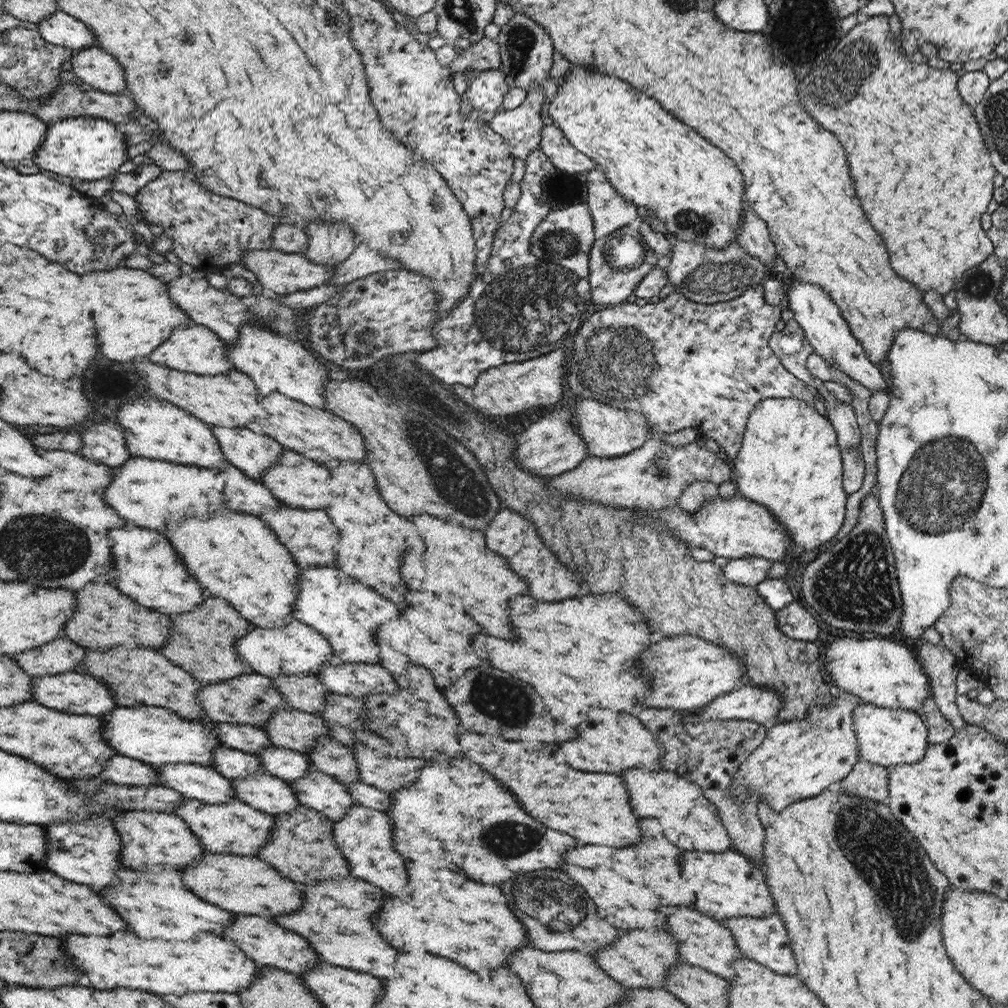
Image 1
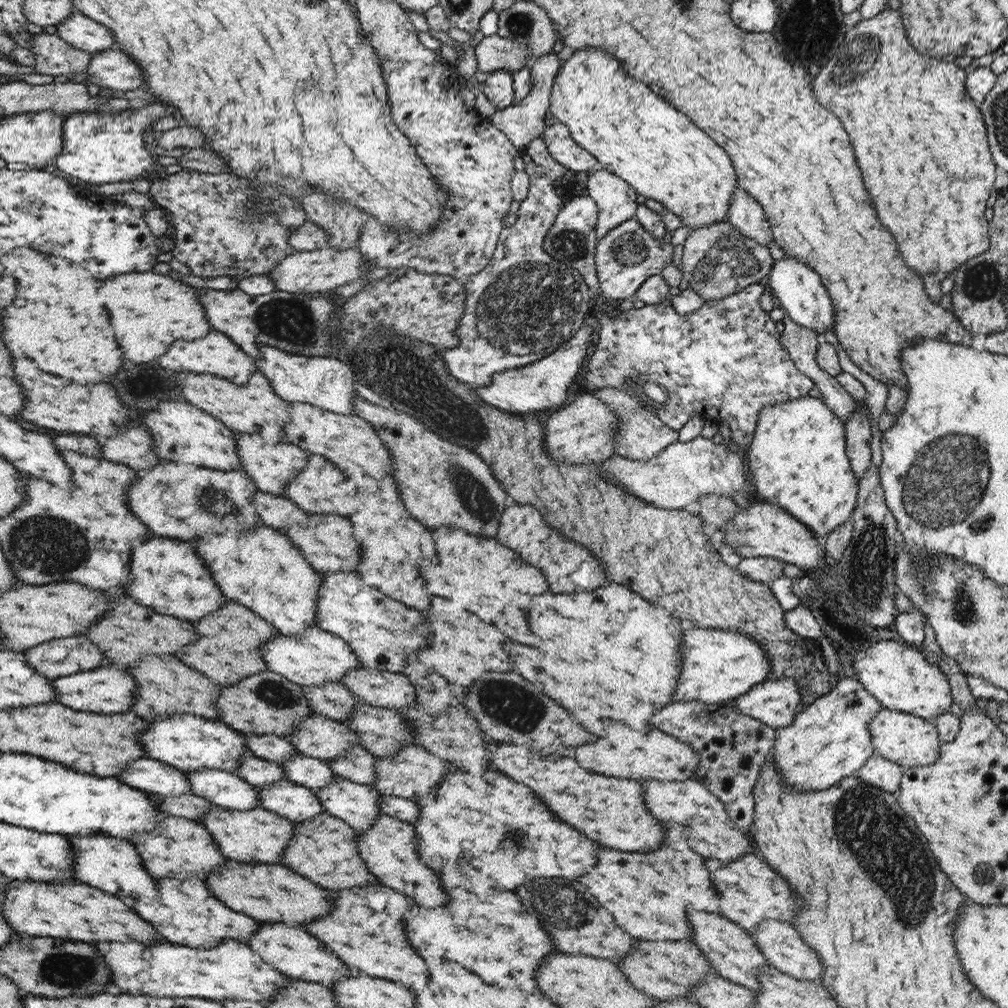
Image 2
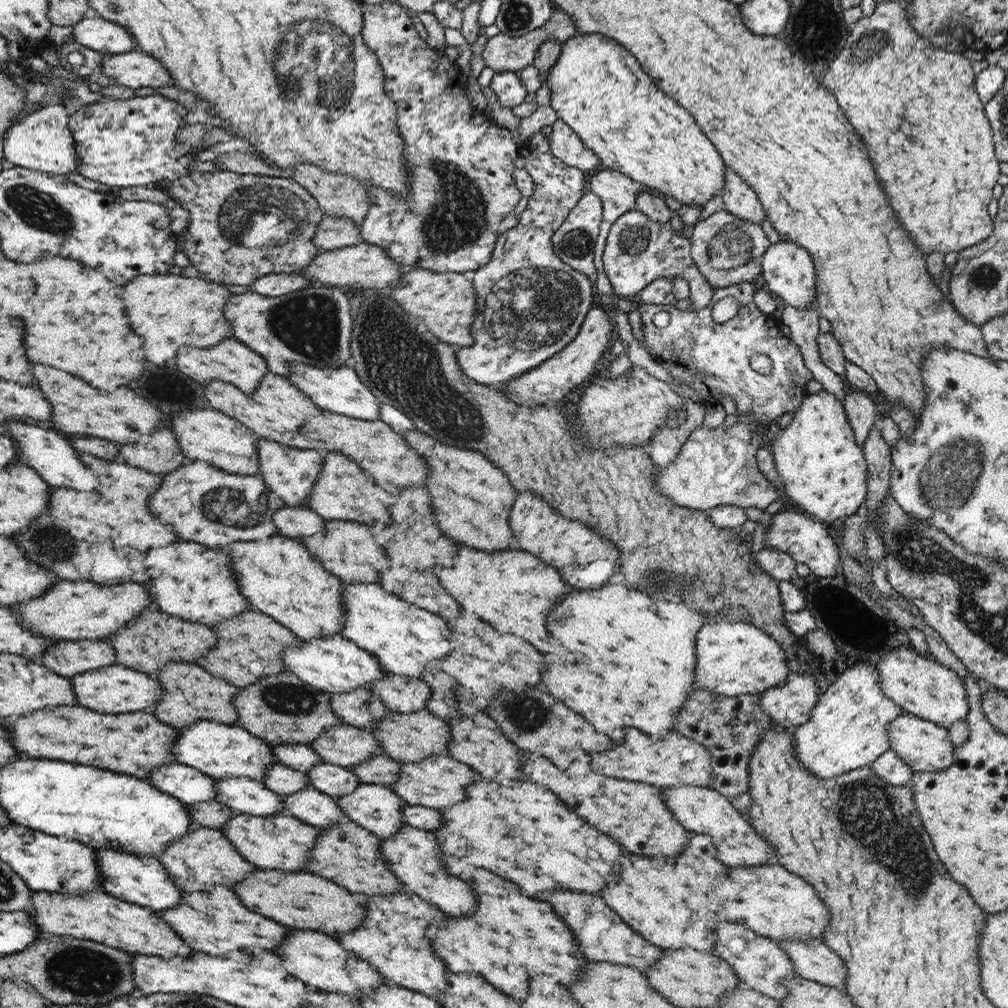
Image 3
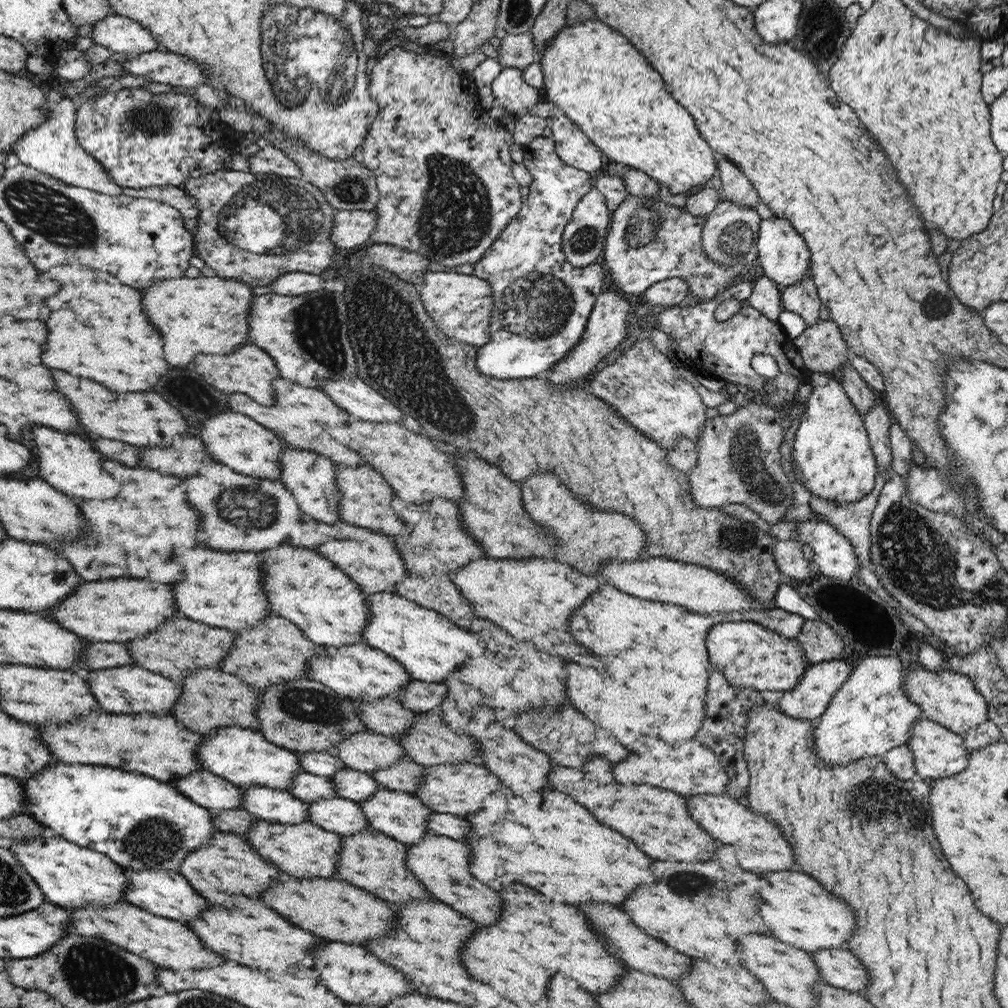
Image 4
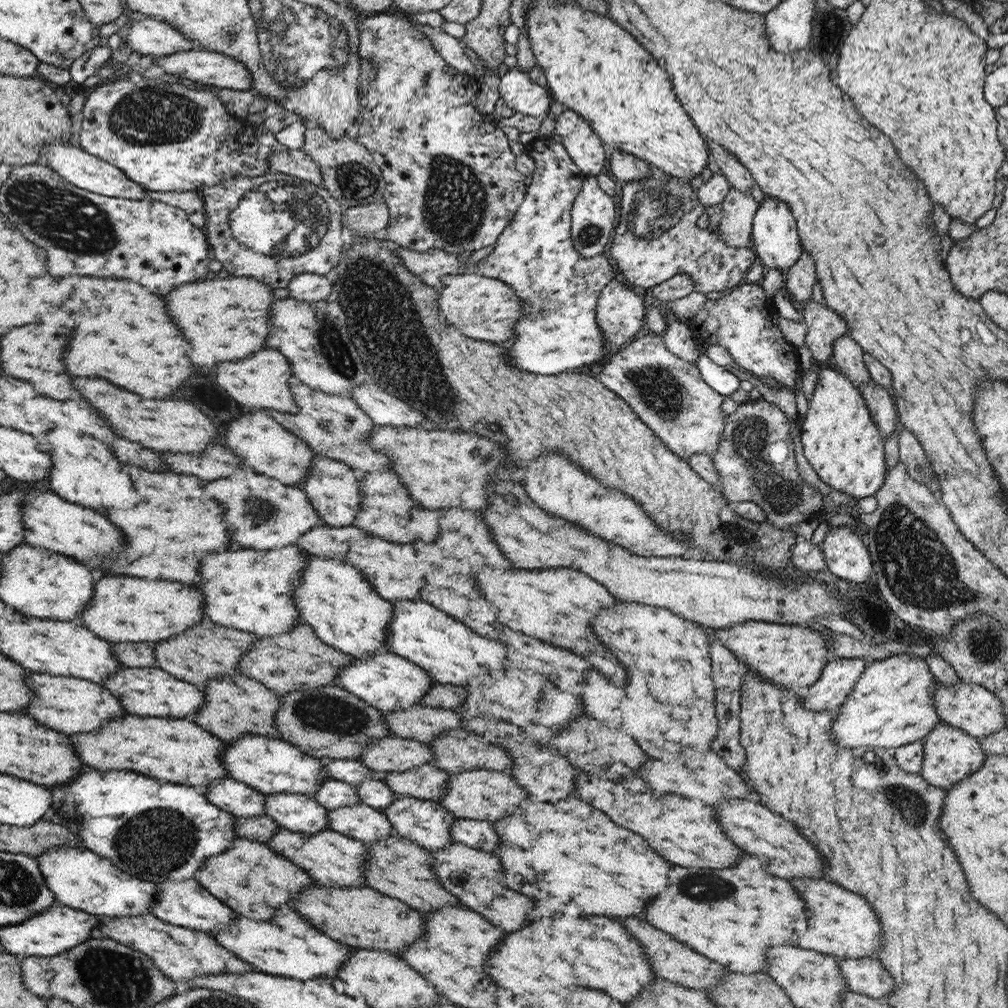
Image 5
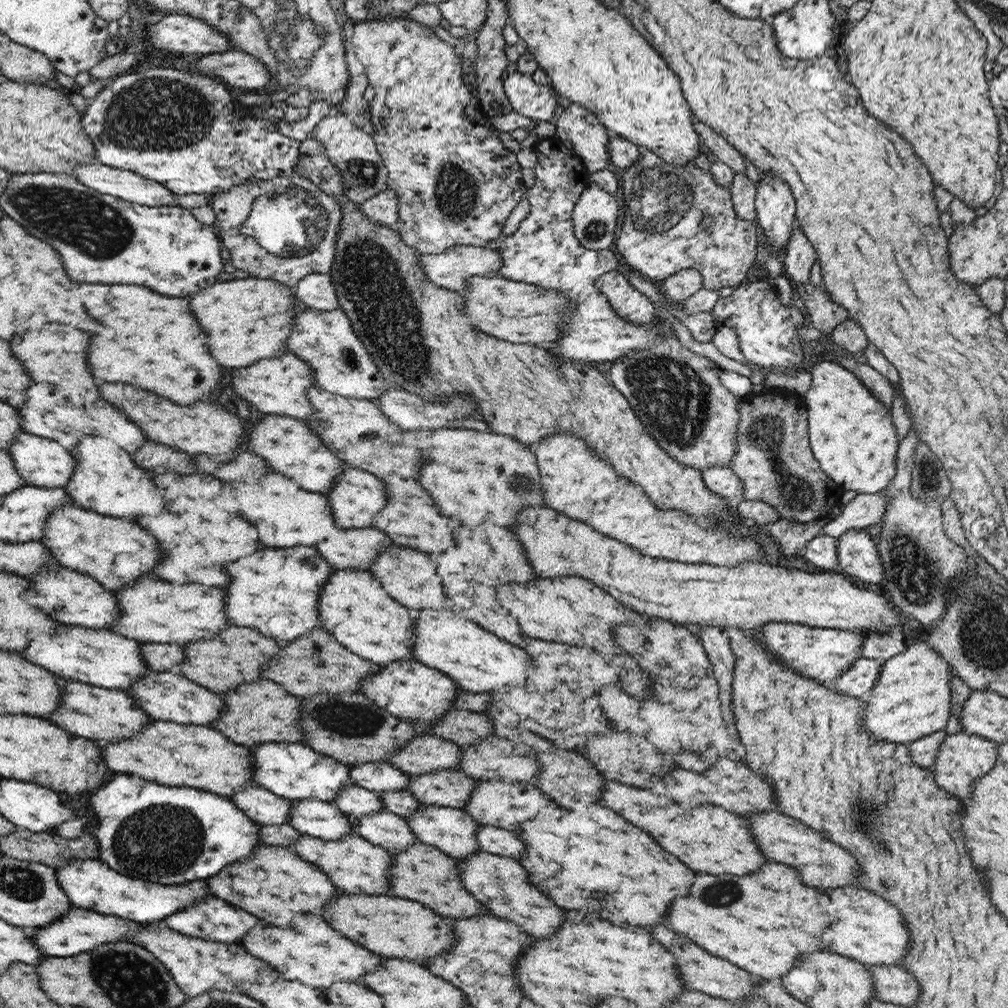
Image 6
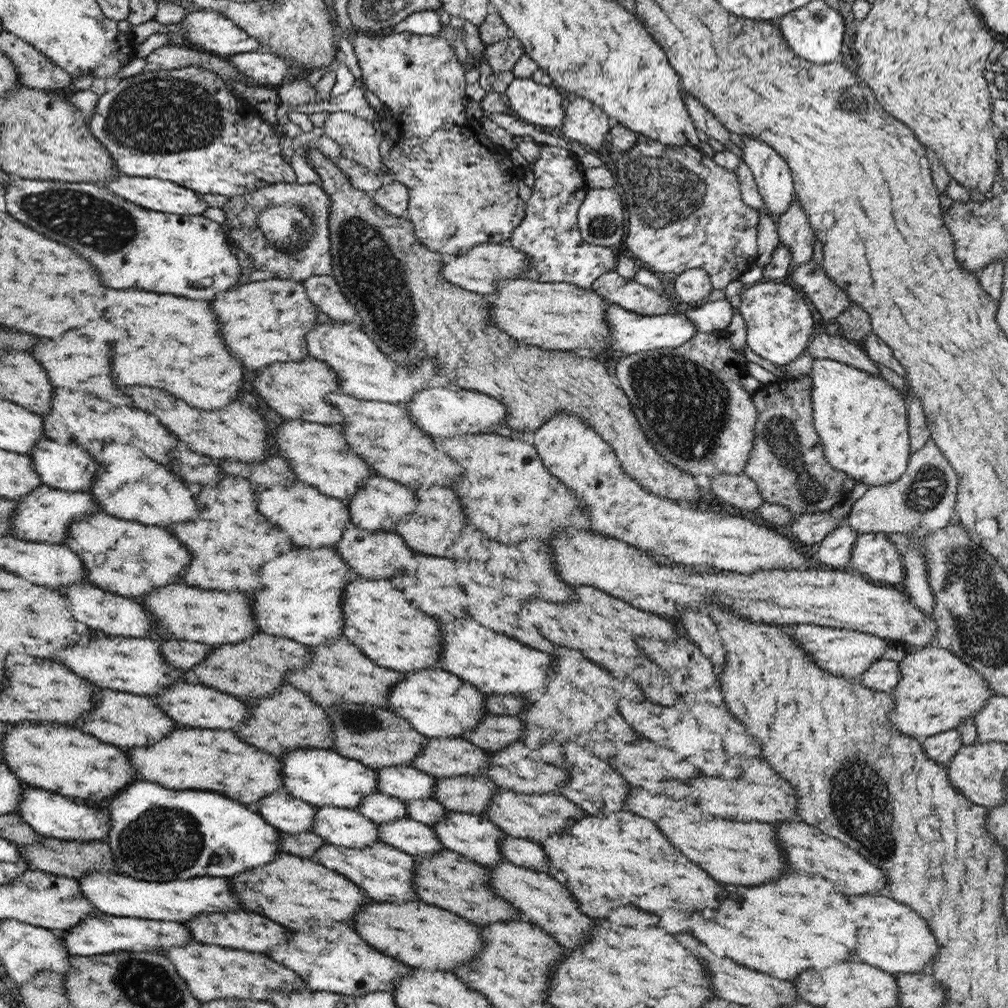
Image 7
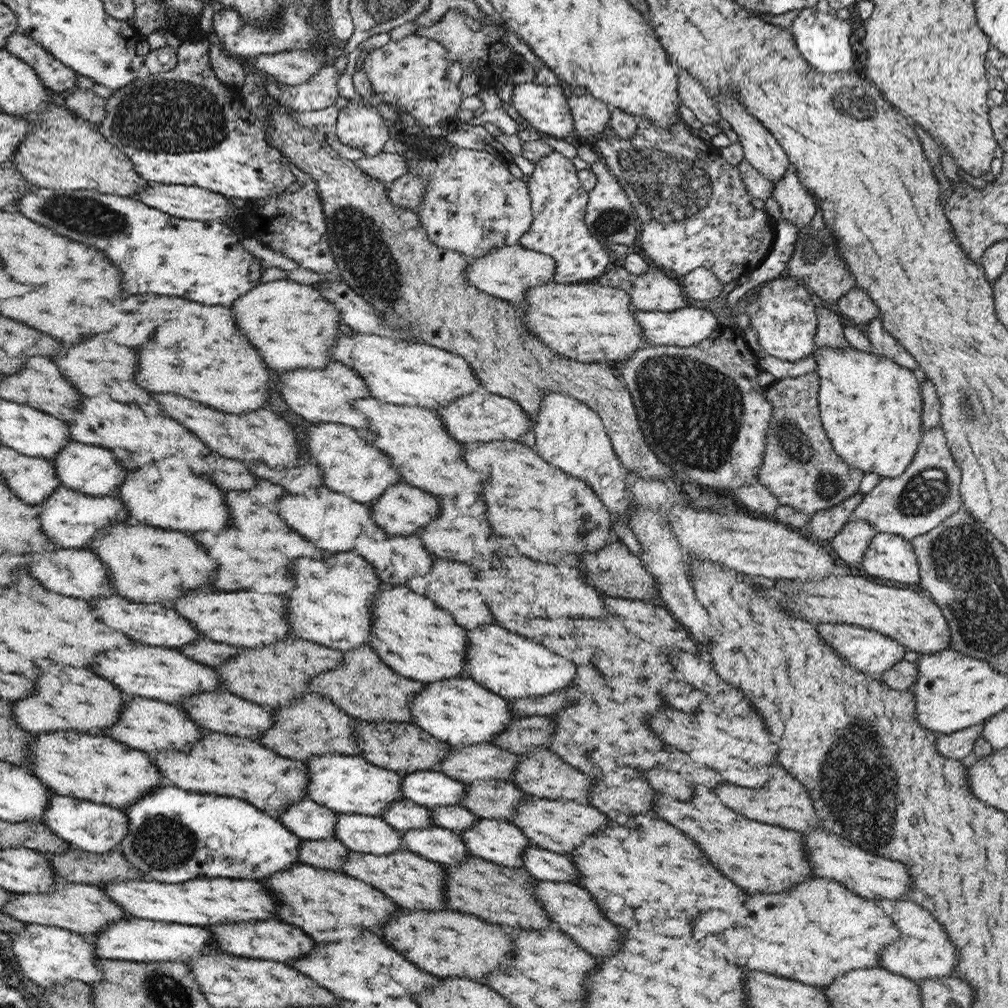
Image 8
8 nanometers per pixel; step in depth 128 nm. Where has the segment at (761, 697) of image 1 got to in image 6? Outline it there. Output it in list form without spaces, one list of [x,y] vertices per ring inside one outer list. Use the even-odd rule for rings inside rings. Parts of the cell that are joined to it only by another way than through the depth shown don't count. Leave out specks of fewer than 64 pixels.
[[[861,656],[850,665],[850,669],[846,669],[842,675],[829,683],[829,688],[838,694],[866,698],[880,677],[882,664],[884,664],[882,659]]]

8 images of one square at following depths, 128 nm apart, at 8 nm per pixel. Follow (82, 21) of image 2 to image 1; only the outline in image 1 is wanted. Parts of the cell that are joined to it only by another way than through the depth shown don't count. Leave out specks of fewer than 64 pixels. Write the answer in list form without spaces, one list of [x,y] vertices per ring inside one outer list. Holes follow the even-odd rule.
[[[56,11],[39,20],[38,32],[45,42],[71,49],[73,52],[96,46],[94,34],[72,15]]]

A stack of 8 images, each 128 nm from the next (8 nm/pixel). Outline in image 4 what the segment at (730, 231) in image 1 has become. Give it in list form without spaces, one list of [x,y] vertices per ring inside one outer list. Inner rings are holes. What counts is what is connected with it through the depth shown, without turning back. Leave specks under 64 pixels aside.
[[[586,20],[582,24],[576,24],[576,26],[566,25],[564,29],[559,30],[556,33],[557,36],[553,37],[552,42],[547,45],[547,48],[539,53],[538,62],[541,64],[541,70],[543,73],[543,99],[548,100],[556,106],[556,112],[566,115],[574,124],[580,126],[580,130],[589,138],[589,140],[604,154],[608,156],[613,163],[622,164],[623,166],[630,166],[634,170],[642,170],[644,174],[648,174],[650,178],[654,178],[659,184],[664,184],[668,193],[672,195],[682,194],[682,192],[688,192],[696,186],[702,185],[709,186],[709,180],[718,172],[717,159],[718,155],[715,151],[703,140],[699,133],[692,116],[688,114],[688,110],[684,110],[672,96],[670,92],[666,92],[664,88],[664,82],[662,78],[658,76],[656,70],[652,70],[646,62],[646,58],[642,54],[638,54],[638,50],[634,50],[634,46],[624,38],[620,36],[618,32],[610,30],[606,24],[602,22],[594,22],[594,20]]]

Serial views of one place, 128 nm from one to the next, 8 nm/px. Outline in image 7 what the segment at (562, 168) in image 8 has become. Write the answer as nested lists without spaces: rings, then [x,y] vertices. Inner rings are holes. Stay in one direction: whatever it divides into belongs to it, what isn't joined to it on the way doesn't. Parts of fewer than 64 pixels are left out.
[[[544,145],[538,160],[529,168],[535,182],[531,197],[526,202],[526,215],[518,228],[512,231],[507,243],[530,258],[530,269],[524,269],[526,279],[567,283],[588,290],[598,277],[615,270],[619,249],[588,244],[580,234],[578,209],[589,189],[583,179],[584,166],[574,152]]]

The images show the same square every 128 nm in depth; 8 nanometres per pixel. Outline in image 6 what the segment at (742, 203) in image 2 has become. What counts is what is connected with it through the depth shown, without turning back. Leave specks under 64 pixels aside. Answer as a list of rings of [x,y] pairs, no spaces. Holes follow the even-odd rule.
[[[694,119],[693,125],[696,132],[699,134],[699,138],[720,162],[724,162],[726,166],[730,166],[735,174],[738,174],[738,172],[746,172],[744,158],[726,142],[723,138],[724,136],[716,134],[714,128],[708,126],[706,122],[700,122],[700,120]]]

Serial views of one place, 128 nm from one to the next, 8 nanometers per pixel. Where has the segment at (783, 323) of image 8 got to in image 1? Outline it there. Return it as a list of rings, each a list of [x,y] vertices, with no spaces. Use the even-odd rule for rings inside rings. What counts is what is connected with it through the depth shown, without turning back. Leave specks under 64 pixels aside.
[[[756,284],[748,290],[745,290],[740,296],[736,296],[734,300],[728,302],[718,302],[716,304],[700,304],[692,300],[688,300],[683,294],[678,292],[670,293],[665,299],[649,301],[643,306],[636,303],[620,303],[615,306],[608,306],[605,309],[598,310],[596,314],[590,314],[588,318],[582,321],[582,326],[578,332],[570,337],[566,342],[569,348],[569,356],[566,357],[566,390],[570,390],[570,394],[576,394],[582,399],[592,398],[602,402],[602,404],[610,404],[614,408],[622,408],[622,410],[636,410],[642,416],[646,416],[646,424],[650,424],[652,428],[660,430],[664,433],[675,433],[682,428],[692,428],[696,430],[698,435],[706,439],[714,440],[716,444],[722,446],[727,456],[733,459],[738,455],[738,451],[744,440],[748,417],[752,409],[764,399],[798,399],[803,400],[808,406],[814,407],[818,400],[822,400],[822,395],[814,388],[796,378],[779,359],[778,356],[770,349],[768,340],[774,331],[776,331],[776,323],[781,319],[780,313],[783,307],[777,307],[766,302],[764,298],[762,285]]]

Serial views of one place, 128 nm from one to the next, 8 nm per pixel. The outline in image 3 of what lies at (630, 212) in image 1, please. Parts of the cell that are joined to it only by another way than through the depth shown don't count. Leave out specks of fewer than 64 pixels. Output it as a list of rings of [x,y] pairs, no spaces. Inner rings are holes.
[[[605,169],[603,171],[595,171],[590,178],[590,192],[598,195],[598,198],[602,200],[603,204],[603,219],[600,225],[598,239],[596,239],[596,244],[594,246],[594,265],[598,272],[598,278],[596,278],[597,290],[600,295],[610,296],[614,303],[618,300],[621,300],[621,297],[618,297],[614,294],[612,287],[610,286],[610,280],[608,276],[604,274],[604,265],[603,265],[603,251],[605,249],[606,239],[610,232],[611,226],[626,212],[634,210],[636,206],[636,198],[638,198],[638,192],[640,190],[645,190],[646,188],[639,182],[634,182],[632,178],[628,178],[622,172],[618,172],[612,169]]]

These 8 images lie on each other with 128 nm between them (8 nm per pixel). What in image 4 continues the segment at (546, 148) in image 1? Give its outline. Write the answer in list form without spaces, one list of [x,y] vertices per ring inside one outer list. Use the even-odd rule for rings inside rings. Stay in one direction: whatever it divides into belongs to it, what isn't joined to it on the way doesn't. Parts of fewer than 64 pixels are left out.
[[[557,112],[551,122],[555,152],[562,162],[578,170],[594,172],[602,166],[602,152],[563,113]]]

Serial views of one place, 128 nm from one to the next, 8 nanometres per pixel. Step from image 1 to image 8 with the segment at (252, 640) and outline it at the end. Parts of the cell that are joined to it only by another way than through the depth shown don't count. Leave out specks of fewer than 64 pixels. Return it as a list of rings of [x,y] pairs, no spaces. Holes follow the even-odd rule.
[[[468,676],[450,677],[426,684],[416,693],[416,697],[410,699],[410,712],[414,725],[450,745],[490,743],[515,718],[510,712],[510,699],[490,692]]]

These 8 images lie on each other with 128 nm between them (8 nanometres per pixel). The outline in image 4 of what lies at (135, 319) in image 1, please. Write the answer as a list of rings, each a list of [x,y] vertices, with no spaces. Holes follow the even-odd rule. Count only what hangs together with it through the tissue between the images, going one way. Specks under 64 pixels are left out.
[[[220,276],[177,278],[158,281],[144,290],[150,322],[166,334],[166,362],[188,364],[196,354],[226,354],[249,342],[252,288],[236,279]]]

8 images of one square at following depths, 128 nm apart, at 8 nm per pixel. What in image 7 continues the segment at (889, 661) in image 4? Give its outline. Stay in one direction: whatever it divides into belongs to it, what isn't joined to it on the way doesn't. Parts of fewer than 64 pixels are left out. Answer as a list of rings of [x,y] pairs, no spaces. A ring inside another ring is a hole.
[[[935,644],[910,649],[899,664],[900,679],[890,692],[894,698],[894,709],[888,718],[898,732],[919,740],[958,728],[962,719],[974,718],[978,709],[982,709],[982,705],[995,694],[974,668]]]

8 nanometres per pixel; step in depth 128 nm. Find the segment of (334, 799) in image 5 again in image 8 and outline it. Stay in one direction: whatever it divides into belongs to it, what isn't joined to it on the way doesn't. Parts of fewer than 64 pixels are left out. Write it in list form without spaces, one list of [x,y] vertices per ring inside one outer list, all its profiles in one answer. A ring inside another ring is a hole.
[[[408,799],[394,801],[394,804],[388,805],[379,817],[386,820],[386,824],[394,827],[394,830],[402,832],[434,825],[430,807]]]

